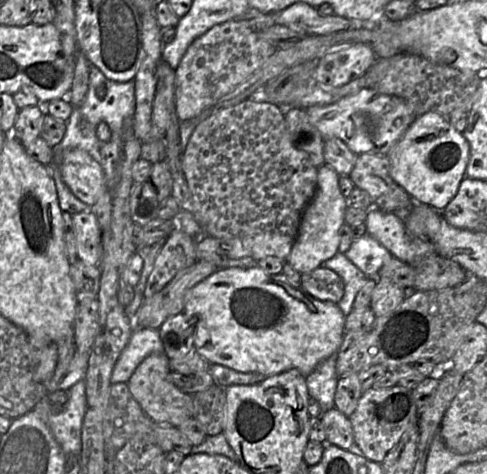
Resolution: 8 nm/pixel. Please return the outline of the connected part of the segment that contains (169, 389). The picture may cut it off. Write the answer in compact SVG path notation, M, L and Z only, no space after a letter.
M153 353L140 363L127 384L134 399L153 421L161 425L178 427L193 417L193 400L191 394L181 391L168 380L170 372L166 354Z

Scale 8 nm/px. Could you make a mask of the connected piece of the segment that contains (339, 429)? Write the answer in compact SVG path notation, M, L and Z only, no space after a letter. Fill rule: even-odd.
M334 407L324 411L320 419L326 432L326 444L333 444L344 450L356 451L353 427L349 417Z

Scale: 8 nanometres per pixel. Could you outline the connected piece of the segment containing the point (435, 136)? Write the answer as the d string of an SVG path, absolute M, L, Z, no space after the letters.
M427 112L415 118L386 156L390 162L391 177L411 196L413 205L421 203L437 211L443 211L457 194L460 183L466 176L470 147L463 134L450 124L447 116L437 112Z

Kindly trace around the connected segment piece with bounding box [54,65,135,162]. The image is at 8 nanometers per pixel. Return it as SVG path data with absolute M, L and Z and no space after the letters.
M94 65L90 66L90 75L88 78L86 96L81 105L74 107L70 118L66 122L65 135L60 144L54 147L55 162L63 151L74 148L84 150L98 160L98 151L101 141L96 135L97 125L101 122L105 122L109 129L112 130L112 128L114 128L113 118L117 106L124 108L124 106L135 102L135 84L133 80L128 82L109 80L101 70Z

